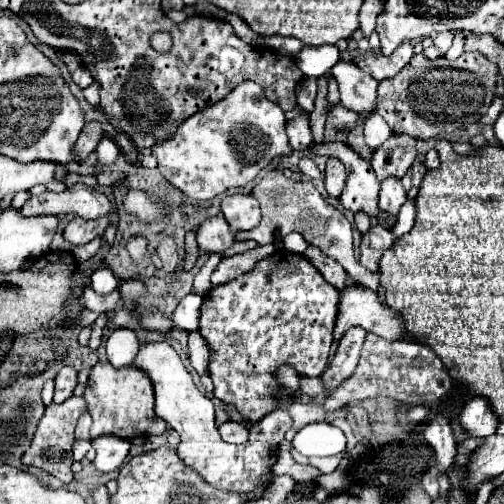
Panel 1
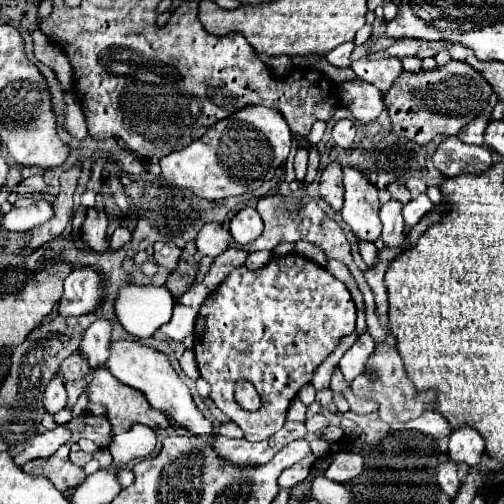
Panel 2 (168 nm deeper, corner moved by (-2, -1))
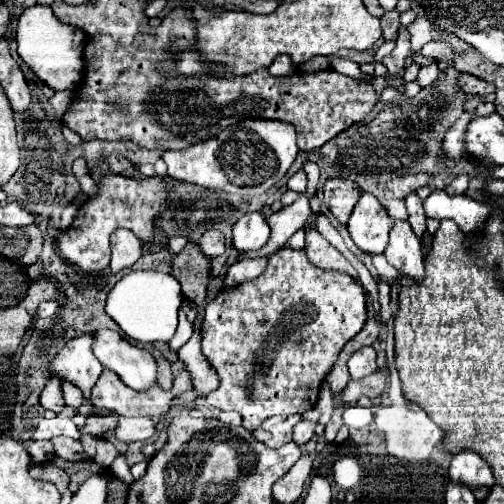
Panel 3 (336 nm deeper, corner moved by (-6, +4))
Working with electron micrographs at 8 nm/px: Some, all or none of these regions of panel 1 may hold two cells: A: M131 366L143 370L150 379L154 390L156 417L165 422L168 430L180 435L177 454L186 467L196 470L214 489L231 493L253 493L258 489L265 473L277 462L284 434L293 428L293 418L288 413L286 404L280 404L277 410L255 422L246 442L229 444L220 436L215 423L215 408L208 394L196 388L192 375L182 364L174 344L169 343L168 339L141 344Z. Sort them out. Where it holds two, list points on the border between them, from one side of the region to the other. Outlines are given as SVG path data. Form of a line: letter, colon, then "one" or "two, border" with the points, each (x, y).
A: one

